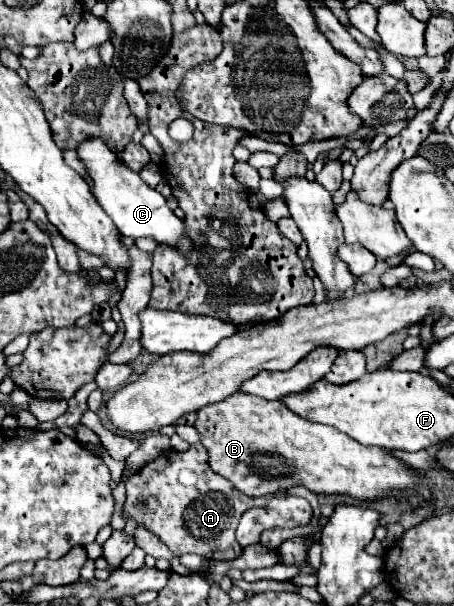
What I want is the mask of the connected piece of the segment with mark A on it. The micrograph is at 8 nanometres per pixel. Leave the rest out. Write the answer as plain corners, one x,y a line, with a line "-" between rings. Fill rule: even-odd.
203,444
189,446
187,452
167,450
133,474
125,482
127,500
123,516
133,518
157,534
175,556
199,554
207,560
233,560
243,552
235,540
235,530
243,510
263,506
267,498
243,496
243,492
235,490
227,480
223,480
223,476
211,470
203,450
-
139,502
147,506
145,512
137,510

